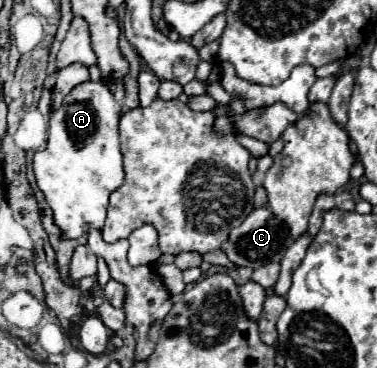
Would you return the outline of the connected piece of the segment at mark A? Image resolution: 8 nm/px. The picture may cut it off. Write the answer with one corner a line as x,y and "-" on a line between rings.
101,81
77,85
63,99
63,105
53,111
47,147
33,157
37,185
45,193
55,223
67,239
79,239
93,227
103,229
109,197
125,181
117,131
121,107
123,103

